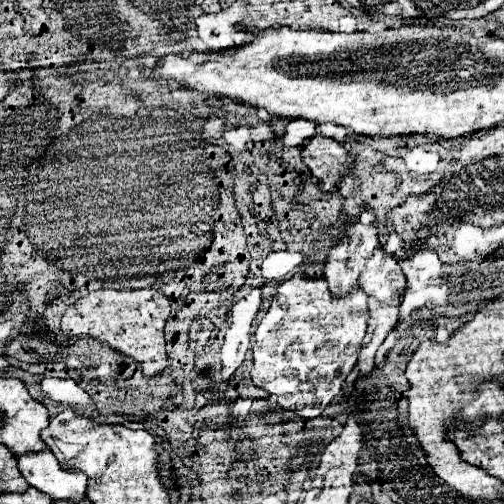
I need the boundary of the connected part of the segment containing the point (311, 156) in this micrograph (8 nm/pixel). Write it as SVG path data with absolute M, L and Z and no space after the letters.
M316 133L302 145L302 159L310 167L312 175L328 185L322 187L324 191L336 189L344 171L348 171L352 165L352 157L344 145L324 137L322 133Z

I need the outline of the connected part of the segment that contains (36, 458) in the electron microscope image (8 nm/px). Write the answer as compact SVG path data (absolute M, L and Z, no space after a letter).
M44 449L40 453L26 453L18 457L18 469L24 475L24 479L38 491L50 495L54 501L70 501L78 503L86 497L86 475L82 471L64 471L56 457L50 453L50 449Z

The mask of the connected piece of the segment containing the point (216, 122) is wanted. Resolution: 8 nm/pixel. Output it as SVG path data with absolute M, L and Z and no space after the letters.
M209 117L206 120L208 120L206 122L206 128L204 129L204 124L203 124L203 131L202 131L202 138L204 139L218 139L222 136L222 133L225 130L226 127L226 123L225 120L219 117Z

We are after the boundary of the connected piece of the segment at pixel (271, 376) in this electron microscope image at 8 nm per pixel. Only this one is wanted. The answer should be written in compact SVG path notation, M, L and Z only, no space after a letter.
M294 275L292 279L278 285L270 309L262 317L254 335L254 367L252 367L252 383L262 387L270 395L278 397L278 405L282 409L290 409L300 417L318 417L332 397L342 391L342 383L356 365L360 343L366 333L368 321L368 303L366 293L356 289L346 299L334 301L326 279L306 279L302 275Z

